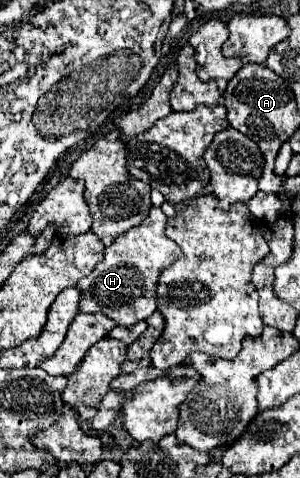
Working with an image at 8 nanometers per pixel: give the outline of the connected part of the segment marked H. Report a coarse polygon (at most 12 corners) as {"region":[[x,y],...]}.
{"region":[[165,213],[105,247],[81,313],[131,327],[157,309],[157,277],[181,255]]}

